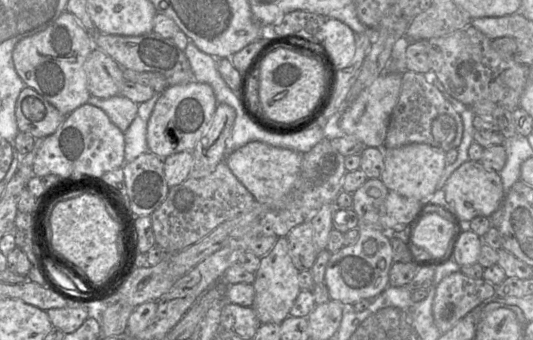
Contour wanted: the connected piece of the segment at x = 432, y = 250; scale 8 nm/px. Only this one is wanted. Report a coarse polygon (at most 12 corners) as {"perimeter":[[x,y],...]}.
{"perimeter":[[431,213],[412,230],[410,242],[429,256],[447,248],[451,222]]}

